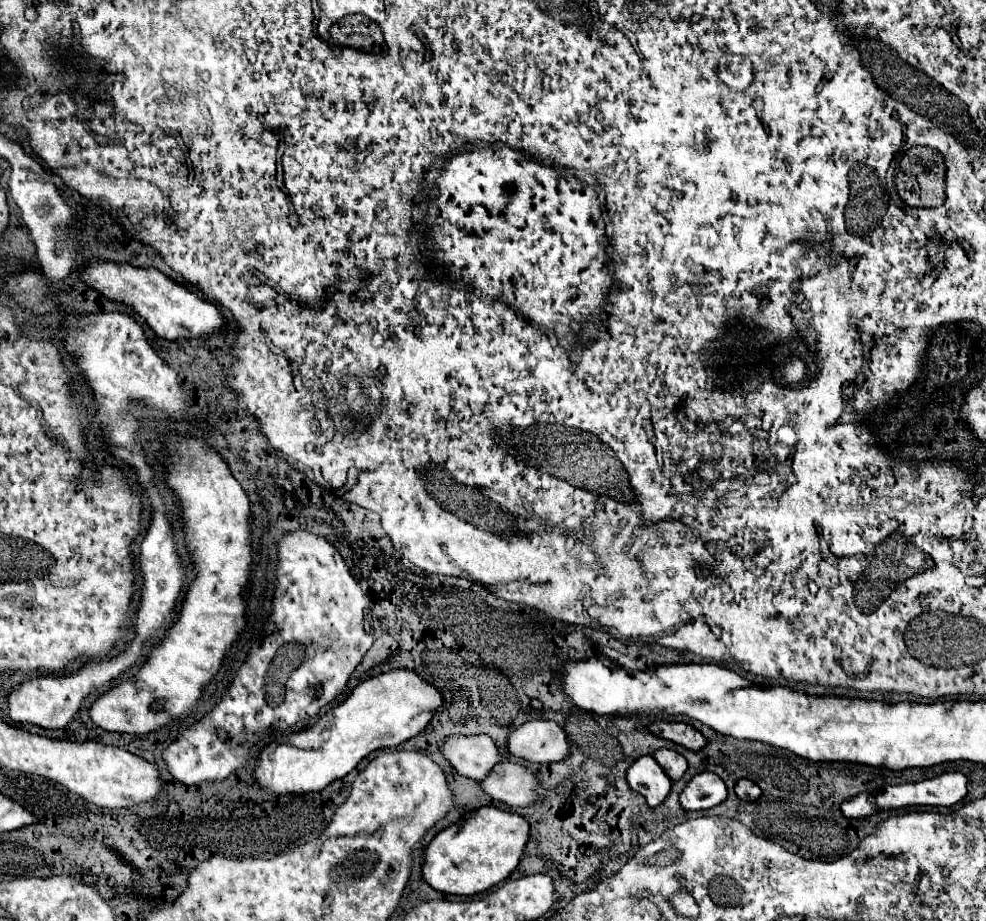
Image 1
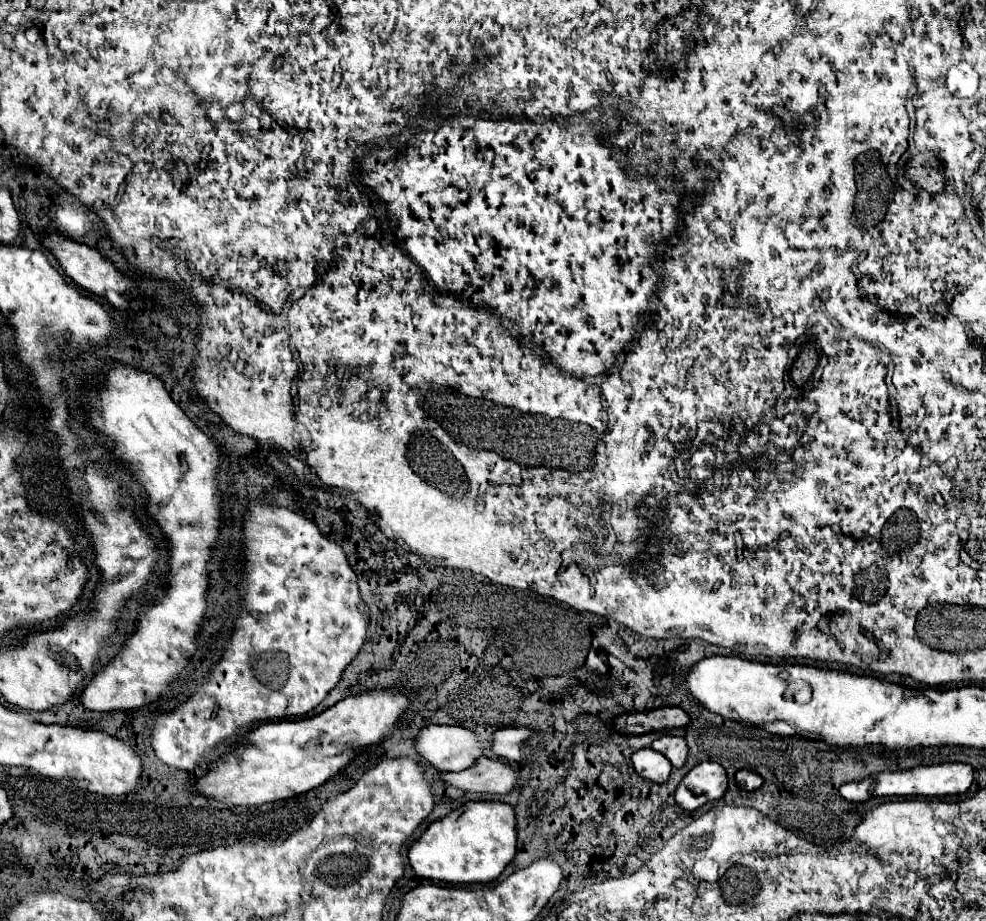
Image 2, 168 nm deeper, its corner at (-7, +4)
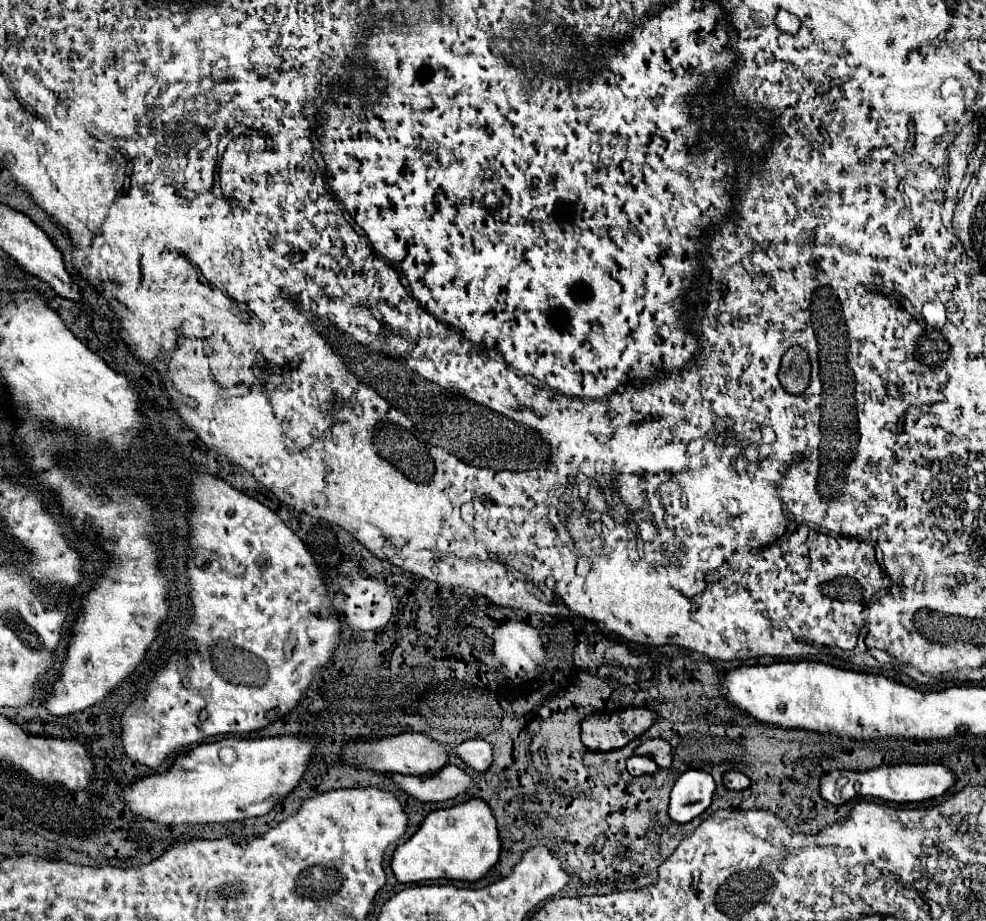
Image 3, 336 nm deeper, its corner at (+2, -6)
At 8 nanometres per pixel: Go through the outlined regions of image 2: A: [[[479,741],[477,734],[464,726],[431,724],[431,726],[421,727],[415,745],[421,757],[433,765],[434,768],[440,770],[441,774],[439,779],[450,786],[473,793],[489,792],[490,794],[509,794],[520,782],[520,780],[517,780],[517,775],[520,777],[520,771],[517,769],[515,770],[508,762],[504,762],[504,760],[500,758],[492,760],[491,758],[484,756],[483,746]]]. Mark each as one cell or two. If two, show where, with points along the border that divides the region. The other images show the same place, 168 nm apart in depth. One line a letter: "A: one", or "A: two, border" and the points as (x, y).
A: two, border (483, 756), (481, 755), (465, 769), (441, 773)

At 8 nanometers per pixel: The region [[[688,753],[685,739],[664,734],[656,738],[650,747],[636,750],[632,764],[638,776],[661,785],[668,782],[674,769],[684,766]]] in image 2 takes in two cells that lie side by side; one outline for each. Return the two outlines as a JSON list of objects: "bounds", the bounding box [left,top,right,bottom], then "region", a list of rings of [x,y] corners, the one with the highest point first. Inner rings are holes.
[{"bounds":[650,734,689,769],"region":[[[666,734],[656,738],[650,748],[664,754],[674,769],[680,769],[684,766],[689,753],[689,747],[685,739]]]},{"bounds":[632,747,674,785],"region":[[[650,747],[636,750],[632,756],[632,764],[638,776],[659,785],[668,782],[674,771],[669,759]]]}]

